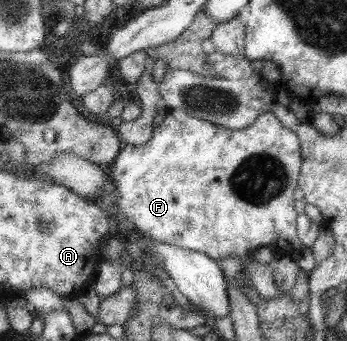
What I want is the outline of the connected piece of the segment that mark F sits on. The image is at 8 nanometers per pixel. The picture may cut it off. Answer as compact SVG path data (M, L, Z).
M170 109L165 113L164 120L154 125L153 132L145 144L141 146L123 144L123 146L120 147L116 160L109 166L111 170L111 180L109 183L117 198L112 209L117 210L117 216L119 216L119 218L125 218L127 222L131 222L131 224L133 224L133 231L145 237L145 239L155 243L165 243L177 248L204 253L205 256L215 262L221 260L221 258L227 258L227 256L230 255L243 258L245 255L251 255L251 253L263 247L270 248L274 256L289 257L296 262L303 251L306 250L305 247L301 246L299 240L297 240L297 236L295 236L297 213L293 209L294 199L292 197L293 190L298 188L297 177L300 173L299 169L301 164L299 147L297 135L293 131L285 129L271 111L261 113L245 128L226 129L217 126L215 123L211 124L206 120L193 118L185 114L182 110Z

